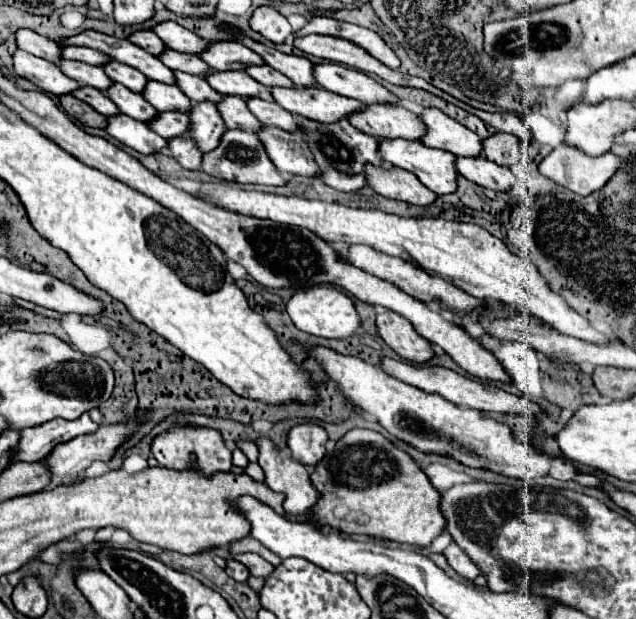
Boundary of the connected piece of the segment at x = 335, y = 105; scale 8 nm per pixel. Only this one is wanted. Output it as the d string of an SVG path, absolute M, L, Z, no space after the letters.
M273 87L271 91L275 101L283 109L319 123L335 123L347 119L355 111L363 111L361 101L341 97L337 93L325 91L323 87L307 87L307 89Z

